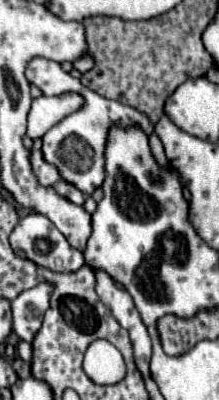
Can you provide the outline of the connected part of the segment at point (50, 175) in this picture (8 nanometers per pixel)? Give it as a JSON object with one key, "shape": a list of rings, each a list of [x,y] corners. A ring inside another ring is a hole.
{"shape":[[[31,151],[31,169],[33,169],[33,175],[35,179],[45,185],[45,187],[53,187],[61,177],[57,173],[57,169],[53,169],[53,165],[49,165],[43,157],[41,157],[41,151]]]}

